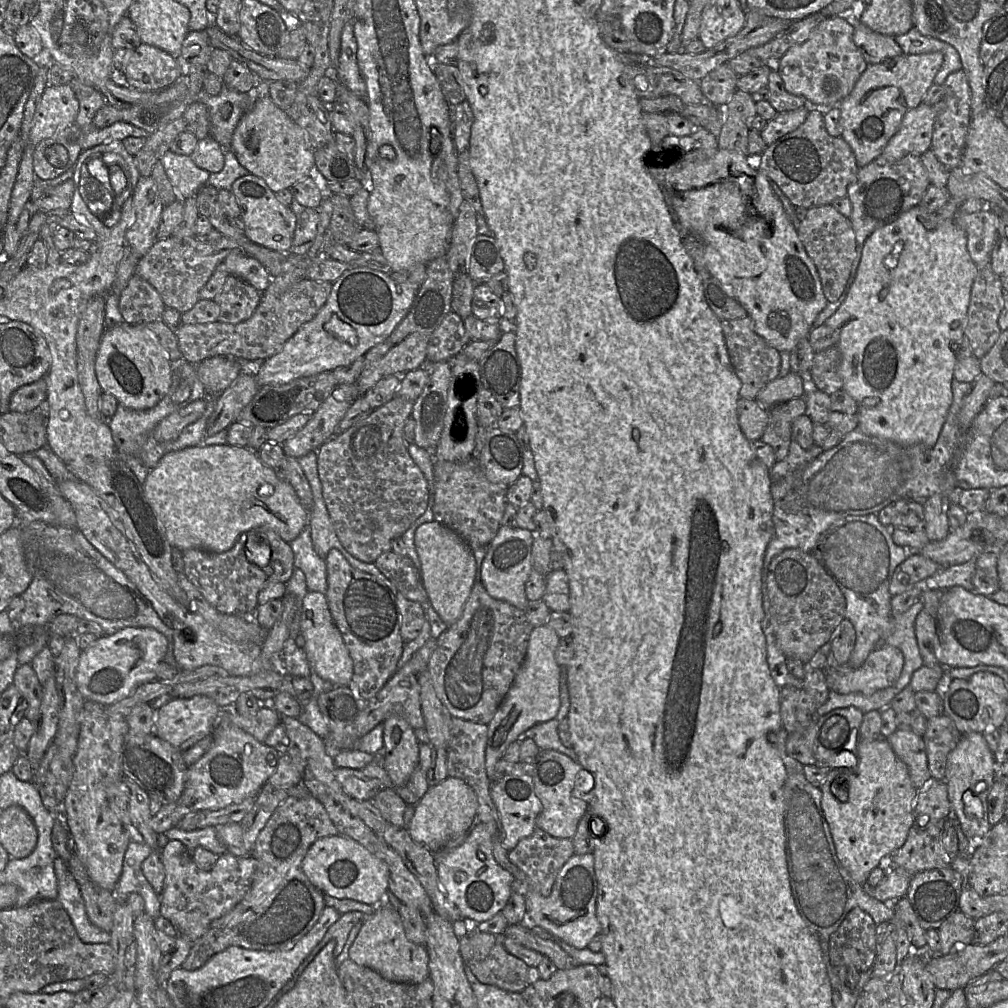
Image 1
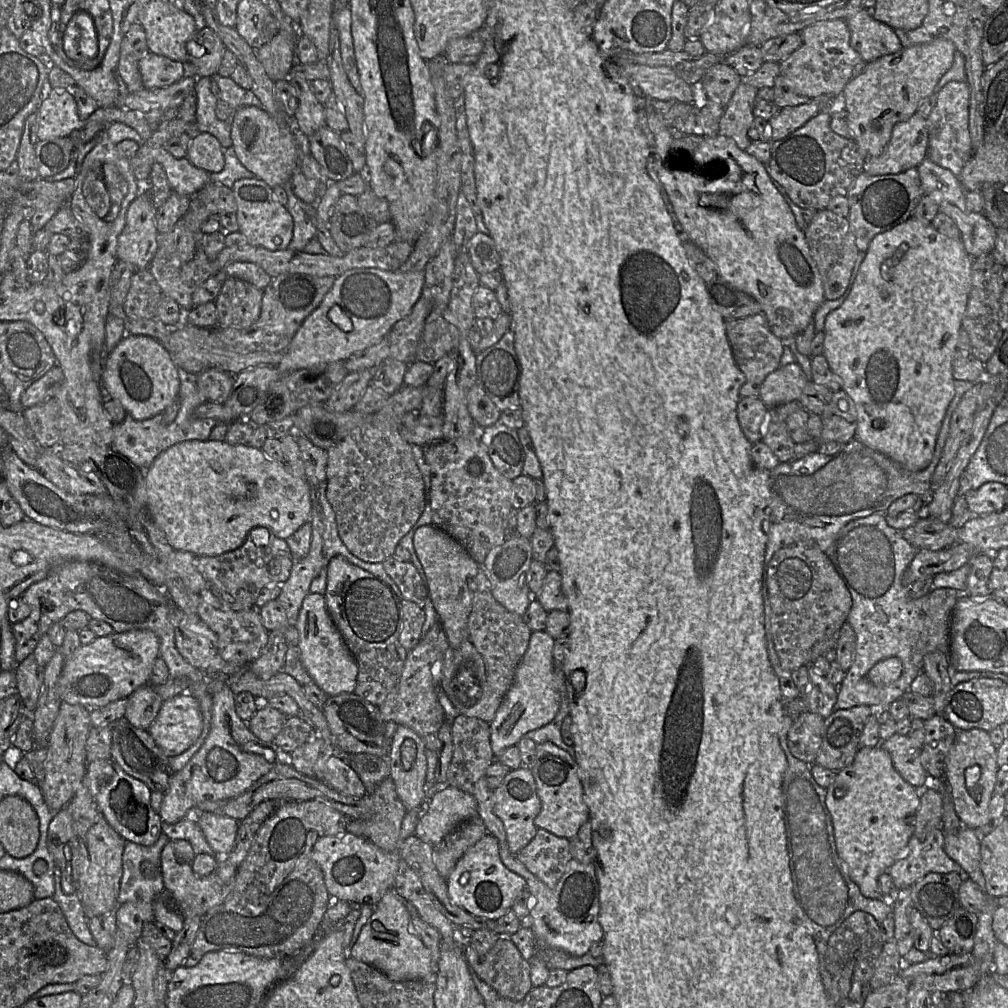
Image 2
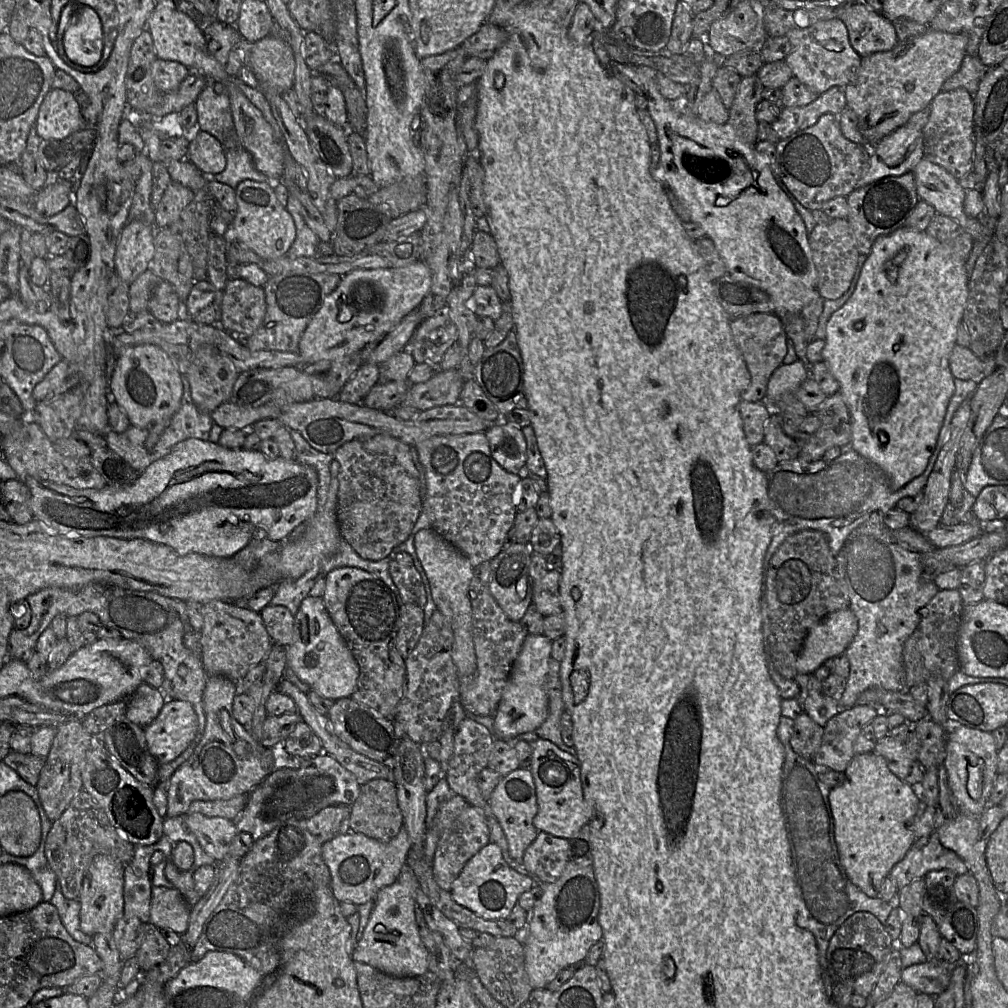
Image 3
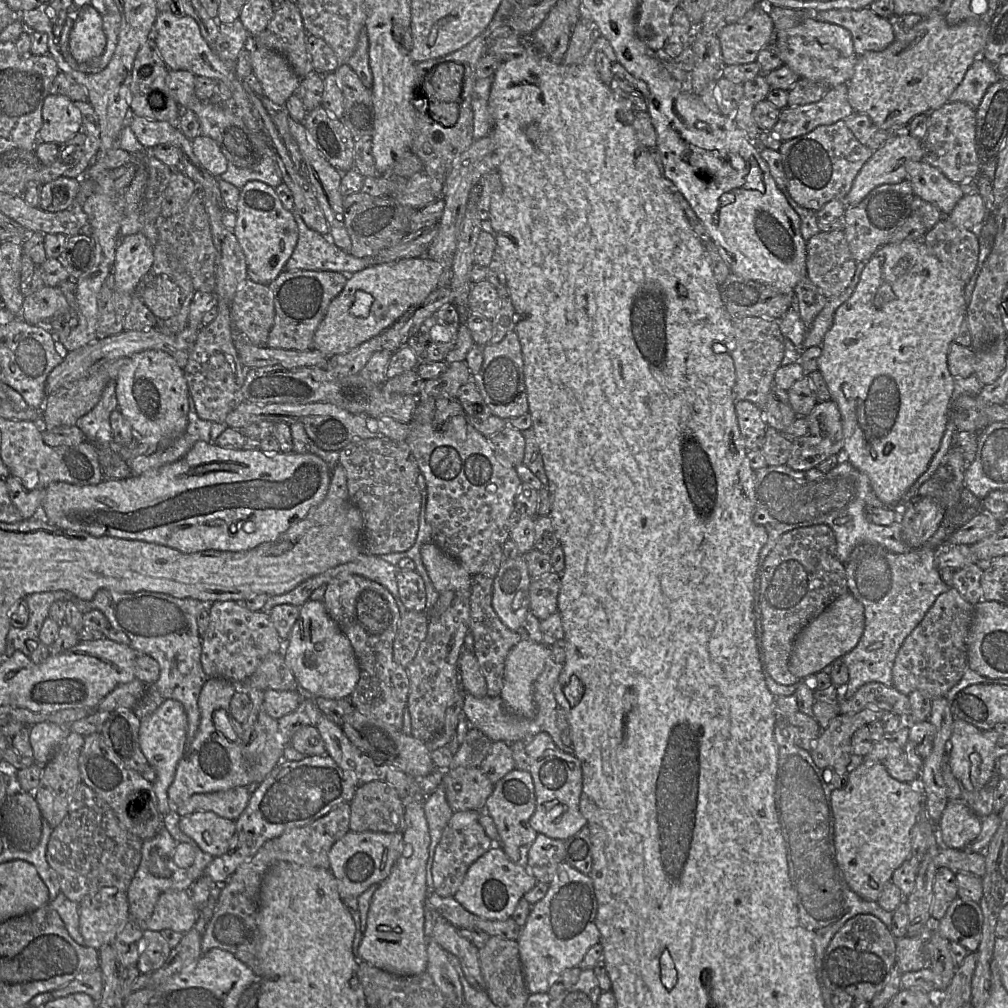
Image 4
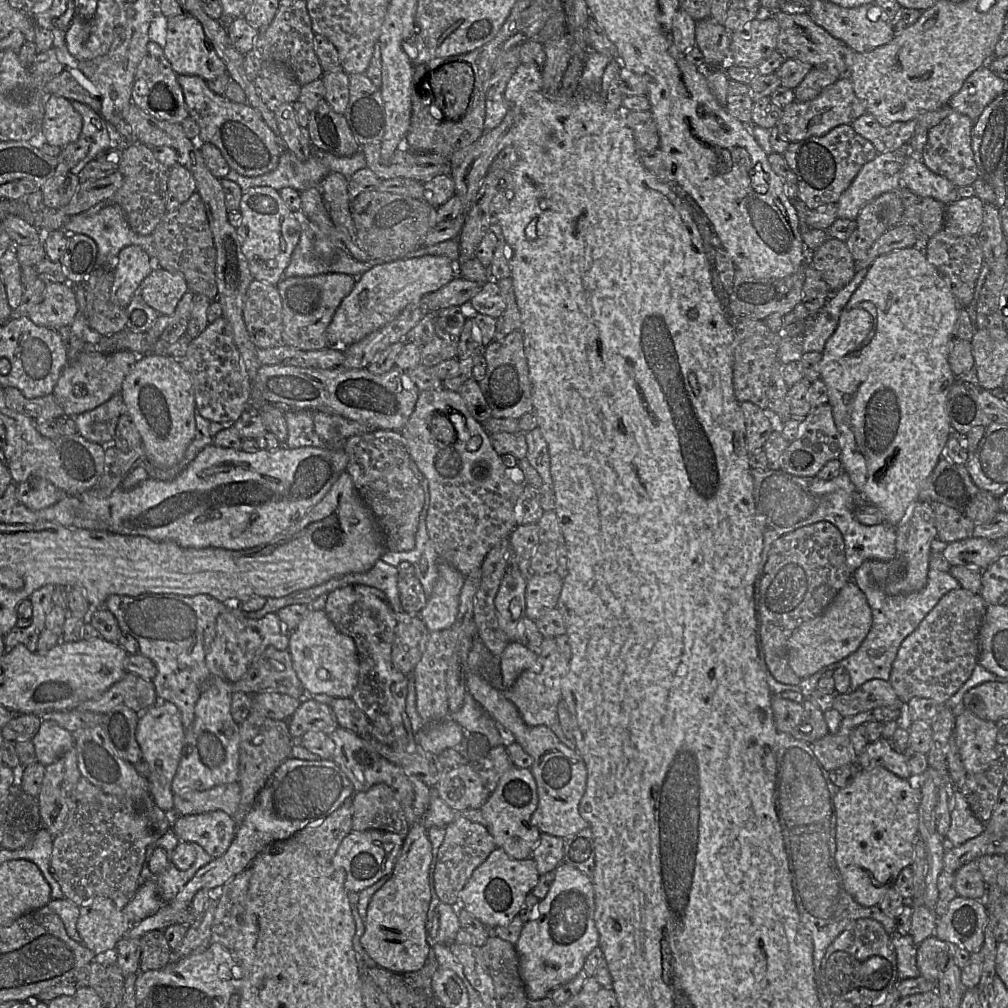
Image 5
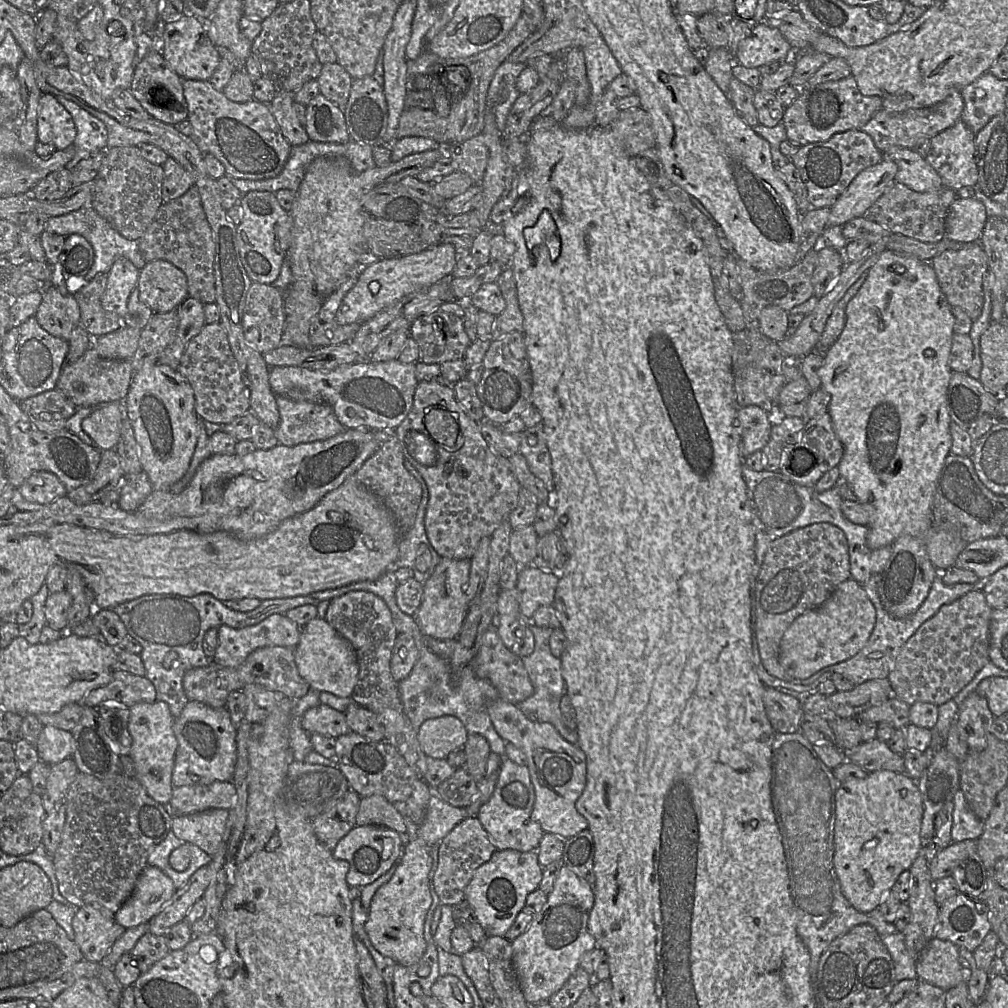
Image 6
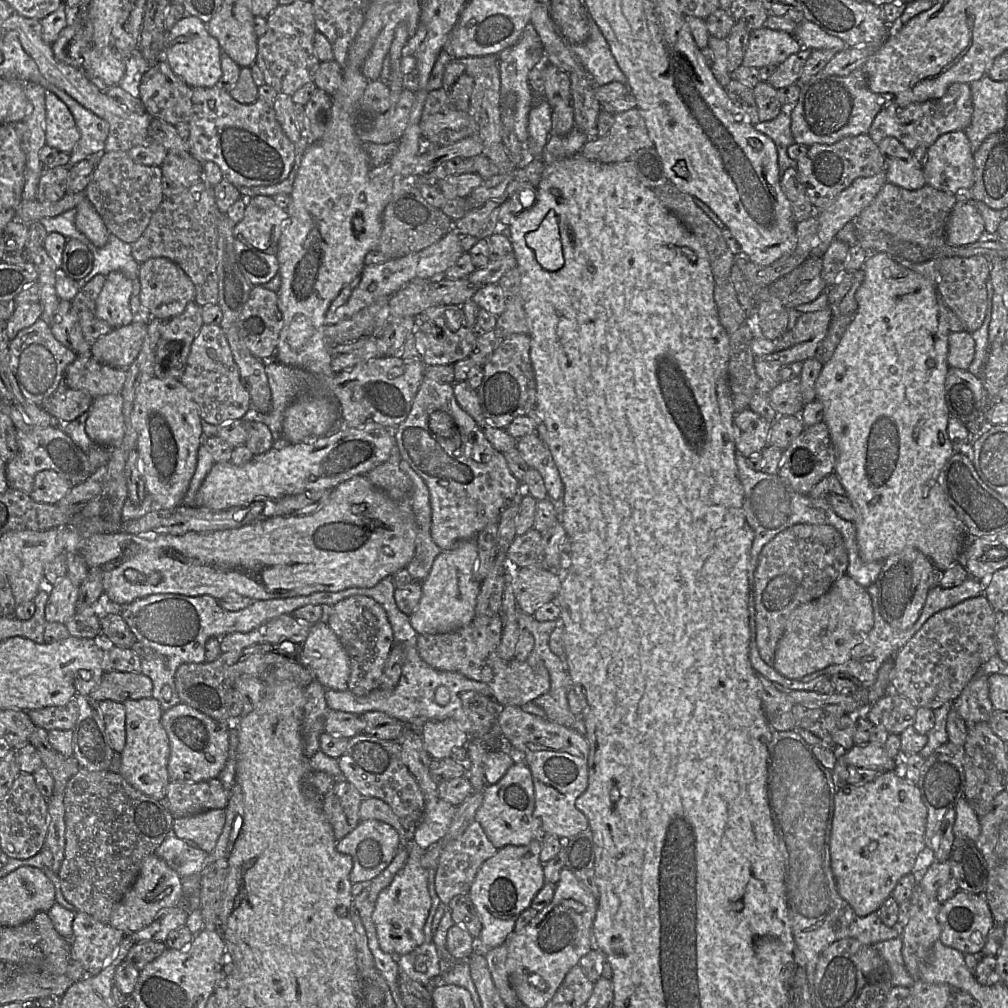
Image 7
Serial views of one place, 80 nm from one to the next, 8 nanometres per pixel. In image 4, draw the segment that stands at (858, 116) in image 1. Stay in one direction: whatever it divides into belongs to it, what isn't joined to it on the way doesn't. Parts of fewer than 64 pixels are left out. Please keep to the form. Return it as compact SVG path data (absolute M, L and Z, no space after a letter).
M930 14L916 24L909 32L902 37L898 37L886 49L882 51L870 51L859 56L857 64L854 68L852 78L847 82L848 101L856 113L867 115L871 121L883 130L891 130L895 128L905 127L912 118L919 114L929 114L930 112L942 107L949 101L951 94L962 82L968 68L972 65L976 58L981 57L981 53L985 47L989 25L981 23L977 20L966 20L958 25L948 25L943 14Z

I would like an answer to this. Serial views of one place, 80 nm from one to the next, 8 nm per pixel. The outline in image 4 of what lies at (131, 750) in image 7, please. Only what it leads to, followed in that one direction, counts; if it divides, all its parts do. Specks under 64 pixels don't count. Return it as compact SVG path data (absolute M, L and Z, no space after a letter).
M166 699L153 713L141 718L140 721L140 747L149 765L156 771L153 786L158 800L158 810L165 816L171 811L168 789L174 781L178 762L185 752L187 715L181 702Z

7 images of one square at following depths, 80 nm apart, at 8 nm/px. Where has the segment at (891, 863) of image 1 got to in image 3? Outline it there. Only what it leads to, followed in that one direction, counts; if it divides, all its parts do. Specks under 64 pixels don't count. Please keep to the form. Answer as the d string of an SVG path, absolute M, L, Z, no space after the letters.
M936 831L925 846L911 846L904 858L893 866L889 875L900 891L914 879L924 878L932 870L950 870L956 875L969 873L965 862L940 843Z

